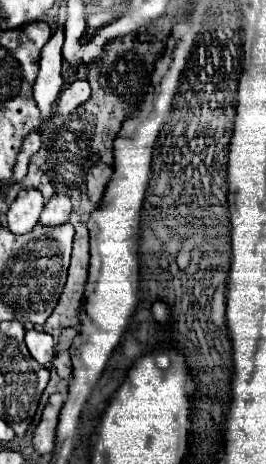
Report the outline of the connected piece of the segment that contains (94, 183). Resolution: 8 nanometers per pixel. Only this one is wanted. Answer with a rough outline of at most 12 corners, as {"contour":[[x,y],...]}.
{"contour":[[95,164],[87,174],[87,196],[99,204],[113,168]]}

